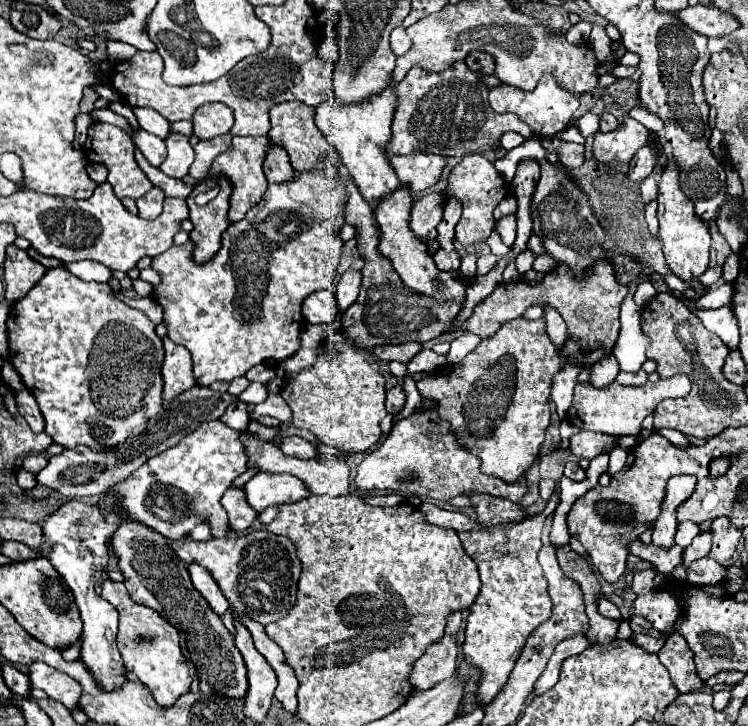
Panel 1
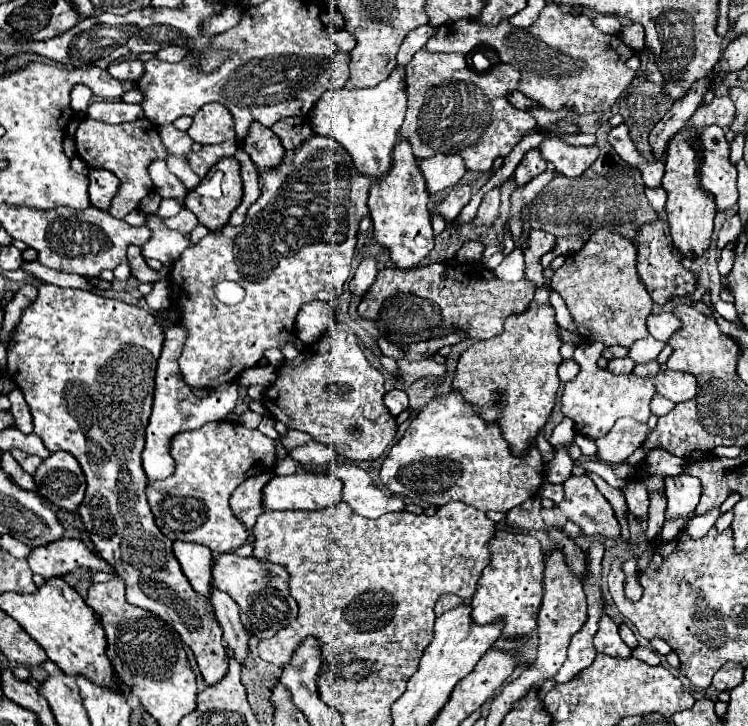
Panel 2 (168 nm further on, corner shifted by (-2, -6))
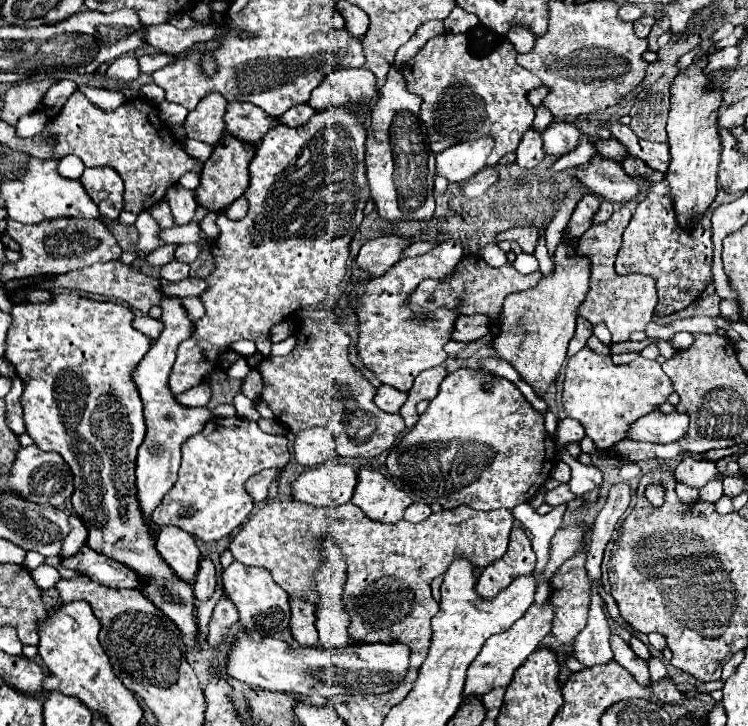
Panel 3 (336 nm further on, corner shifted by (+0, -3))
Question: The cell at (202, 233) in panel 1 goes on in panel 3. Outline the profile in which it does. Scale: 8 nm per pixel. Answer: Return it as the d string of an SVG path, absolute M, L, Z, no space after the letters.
M229 134L223 136L203 166L201 184L195 190L197 204L207 208L209 212L223 212L239 196L243 196L243 192L247 190L247 184L249 184L249 170L247 168L249 168L249 162L253 160L253 152L255 152L255 146L241 144L235 136L229 136Z

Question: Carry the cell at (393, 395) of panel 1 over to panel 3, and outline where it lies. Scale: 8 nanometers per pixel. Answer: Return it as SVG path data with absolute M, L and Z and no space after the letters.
M385 384L377 390L377 396L375 396L375 404L377 404L381 410L391 412L391 414L399 412L399 408L403 406L405 400L407 400L407 394L405 394L405 392L399 392L399 390L395 390L393 386L385 386Z

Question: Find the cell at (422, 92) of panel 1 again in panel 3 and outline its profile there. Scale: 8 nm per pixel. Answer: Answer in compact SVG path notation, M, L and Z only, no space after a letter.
M441 34L431 38L415 56L403 66L403 76L407 82L407 90L415 96L421 96L421 122L427 128L427 140L429 148L439 154L449 146L455 146L459 142L475 140L481 136L491 136L495 140L493 150L491 150L491 162L487 166L495 166L501 156L515 152L523 134L531 128L535 112L533 106L527 102L527 92L533 88L541 86L541 80L533 76L533 72L521 68L515 62L515 48L511 42L501 42L491 54L483 58L471 56L467 48L467 38L465 34Z

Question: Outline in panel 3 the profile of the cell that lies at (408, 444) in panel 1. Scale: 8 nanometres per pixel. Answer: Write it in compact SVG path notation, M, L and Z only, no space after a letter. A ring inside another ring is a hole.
M457 370L443 378L439 394L429 402L417 424L389 452L385 466L389 476L395 480L407 482L411 478L409 488L413 490L417 484L417 500L425 504L437 502L443 508L465 504L475 510L511 510L517 504L529 502L533 498L557 462L557 444L553 436L545 432L543 416L533 410L533 406L513 382L481 370ZM483 382L493 382L493 390L485 392L481 386Z

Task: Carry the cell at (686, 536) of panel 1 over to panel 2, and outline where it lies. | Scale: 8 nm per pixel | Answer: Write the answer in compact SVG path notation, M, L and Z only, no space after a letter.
M719 507L707 511L705 515L697 515L697 517L693 517L693 519L687 521L685 531L687 531L691 537L703 537L703 535L705 535L713 525L715 525L715 521L717 521L719 515L721 515Z

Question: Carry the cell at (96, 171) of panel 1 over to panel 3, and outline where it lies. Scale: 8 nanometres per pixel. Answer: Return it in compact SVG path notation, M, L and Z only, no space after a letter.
M87 168L81 176L81 184L97 204L103 220L117 222L123 200L123 180L113 168Z

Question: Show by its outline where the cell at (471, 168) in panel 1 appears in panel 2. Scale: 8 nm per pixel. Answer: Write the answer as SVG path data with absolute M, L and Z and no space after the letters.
M491 189L489 193L485 193L483 197L483 203L477 211L477 217L473 219L473 225L485 225L485 227L491 227L493 221L497 219L499 215L499 189Z

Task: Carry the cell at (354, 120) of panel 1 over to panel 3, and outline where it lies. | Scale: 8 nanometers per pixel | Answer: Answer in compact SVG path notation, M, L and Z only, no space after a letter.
M351 68L351 70L337 70L331 72L319 88L311 92L309 106L315 112L325 112L333 106L343 108L361 108L371 106L375 100L379 100L377 80L375 76L365 68Z

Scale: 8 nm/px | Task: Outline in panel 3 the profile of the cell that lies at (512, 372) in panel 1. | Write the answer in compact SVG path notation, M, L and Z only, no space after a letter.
M563 242L553 256L555 272L549 278L541 278L531 290L509 294L503 302L501 332L493 338L491 348L497 358L509 362L539 396L557 380L559 370L567 356L569 340L575 334L577 308L585 300L589 290L589 264L585 258L573 258L573 250Z

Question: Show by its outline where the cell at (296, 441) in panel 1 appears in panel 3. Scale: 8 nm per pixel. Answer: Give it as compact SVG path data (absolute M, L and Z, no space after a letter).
M325 428L301 430L295 436L293 450L295 450L295 460L301 466L319 466L337 458L335 440L329 432L325 432Z

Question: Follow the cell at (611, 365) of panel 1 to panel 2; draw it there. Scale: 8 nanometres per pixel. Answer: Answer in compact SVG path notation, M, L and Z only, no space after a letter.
M625 357L625 359L611 359L609 365L607 365L607 369L611 373L631 373L633 367L635 367L635 363L629 357Z

